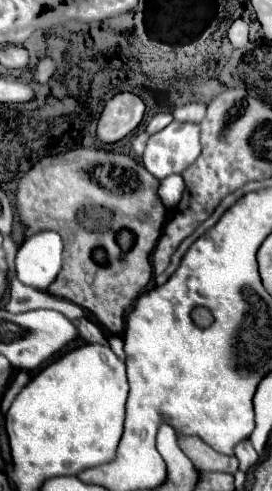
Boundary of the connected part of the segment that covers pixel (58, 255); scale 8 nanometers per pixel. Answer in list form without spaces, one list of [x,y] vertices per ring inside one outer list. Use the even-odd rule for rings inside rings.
[[[40,231],[26,239],[16,255],[16,271],[24,285],[48,291],[62,265],[62,239],[56,231]]]

